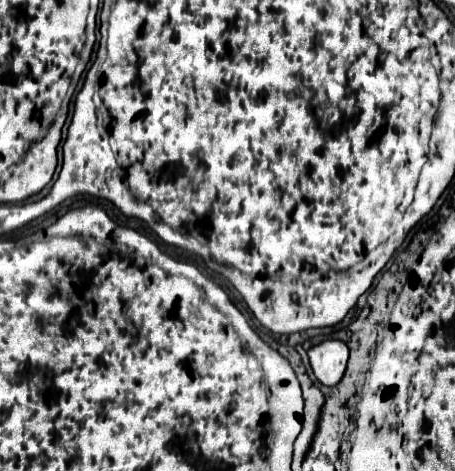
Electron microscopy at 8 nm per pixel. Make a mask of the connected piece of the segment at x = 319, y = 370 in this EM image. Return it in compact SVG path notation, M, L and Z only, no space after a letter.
M324 340L308 350L308 360L324 386L336 386L346 370L348 346L342 340Z

